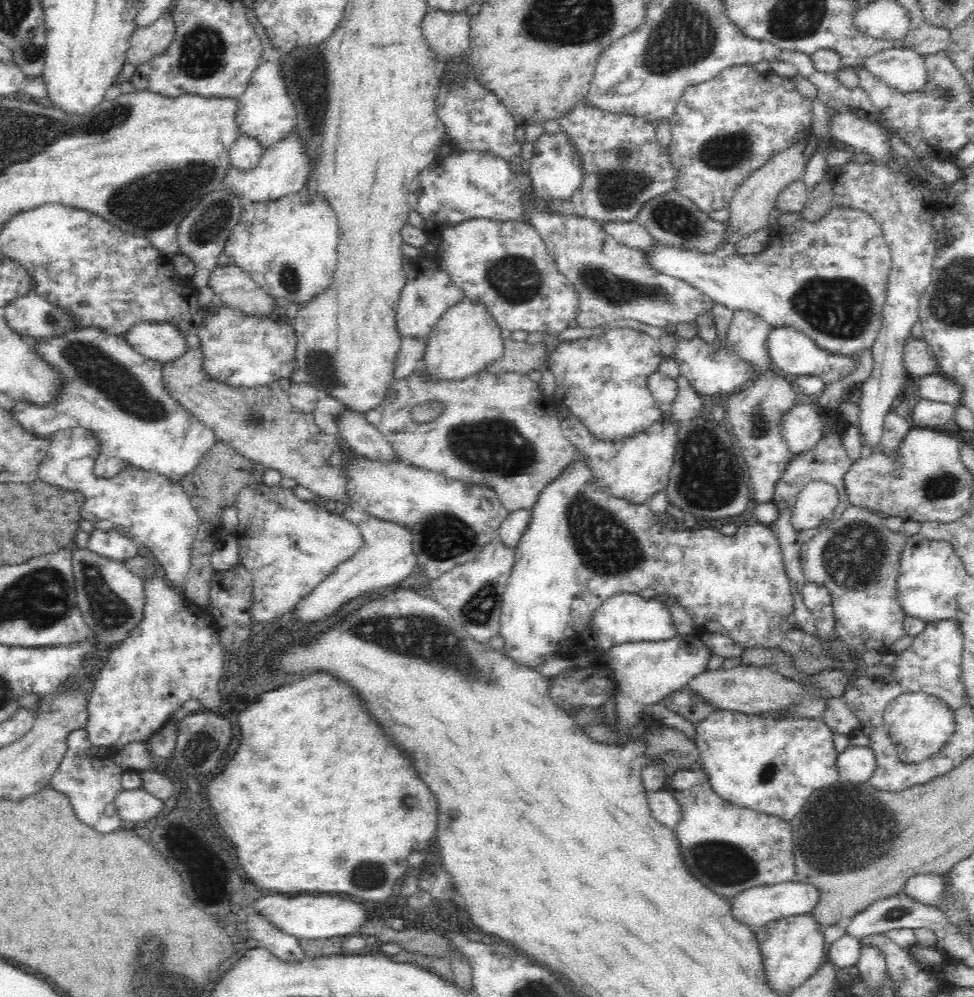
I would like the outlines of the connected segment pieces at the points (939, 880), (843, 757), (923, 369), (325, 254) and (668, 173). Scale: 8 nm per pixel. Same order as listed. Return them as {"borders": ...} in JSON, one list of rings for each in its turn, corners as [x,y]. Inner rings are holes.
{"borders":[[[[925,872],[910,876],[902,891],[922,903],[935,905],[940,898],[945,897],[944,888],[946,883],[943,875]]],[[[870,745],[850,746],[844,752],[839,753],[836,765],[838,765],[841,779],[861,783],[872,778],[873,773],[876,772],[876,766],[878,766],[878,759]]],[[[910,336],[903,346],[903,368],[907,376],[928,376],[939,373],[935,358],[924,337]]],[[[302,190],[298,194],[286,193],[267,201],[244,202],[241,220],[230,234],[223,252],[230,263],[250,274],[262,289],[266,289],[276,298],[284,297],[288,302],[301,305],[326,289],[332,280],[337,267],[337,221],[335,210],[320,192]]],[[[588,100],[560,114],[559,128],[571,136],[582,158],[582,182],[577,193],[584,208],[584,216],[602,225],[636,221],[648,200],[658,198],[676,188],[676,169],[672,165],[669,148],[658,141],[655,124],[640,116],[613,114],[591,105]]]]}

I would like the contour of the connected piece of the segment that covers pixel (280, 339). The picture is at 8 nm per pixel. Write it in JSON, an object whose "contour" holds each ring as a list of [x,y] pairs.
{"contour":[[[214,301],[214,314],[198,328],[200,349],[205,355],[206,371],[214,379],[237,387],[264,386],[294,376],[297,366],[297,338],[293,327],[264,316],[246,316]]]}

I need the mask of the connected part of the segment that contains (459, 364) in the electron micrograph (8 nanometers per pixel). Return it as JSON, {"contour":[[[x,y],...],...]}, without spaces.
{"contour":[[[464,296],[442,313],[429,332],[421,368],[436,379],[461,379],[478,372],[504,354],[500,331],[494,313],[486,304]]]}

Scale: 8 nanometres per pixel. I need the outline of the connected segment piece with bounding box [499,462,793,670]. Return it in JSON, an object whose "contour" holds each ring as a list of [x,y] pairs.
{"contour":[[[574,462],[570,464],[561,476],[554,482],[550,482],[544,492],[540,494],[538,502],[532,507],[532,520],[530,526],[526,528],[526,532],[522,534],[520,540],[516,544],[515,564],[502,596],[502,606],[500,615],[500,632],[499,636],[504,638],[503,650],[517,666],[525,666],[530,670],[538,670],[544,660],[548,658],[565,657],[562,652],[562,640],[577,639],[574,644],[577,645],[585,639],[586,632],[593,620],[593,614],[598,610],[603,603],[611,597],[626,593],[638,594],[644,588],[654,588],[657,595],[666,594],[674,596],[678,599],[678,604],[692,616],[697,627],[702,627],[703,632],[720,632],[728,634],[738,645],[742,645],[744,650],[762,646],[763,648],[774,648],[778,646],[786,637],[786,634],[791,630],[792,626],[787,622],[787,616],[792,613],[793,597],[791,594],[790,582],[787,578],[785,561],[782,554],[782,547],[778,542],[778,537],[774,535],[772,529],[766,524],[760,522],[751,522],[738,526],[736,532],[731,536],[724,535],[711,527],[707,528],[683,528],[662,526],[657,523],[654,513],[645,504],[634,504],[626,499],[616,499],[610,494],[606,494],[593,482],[590,469],[586,464]]]}

